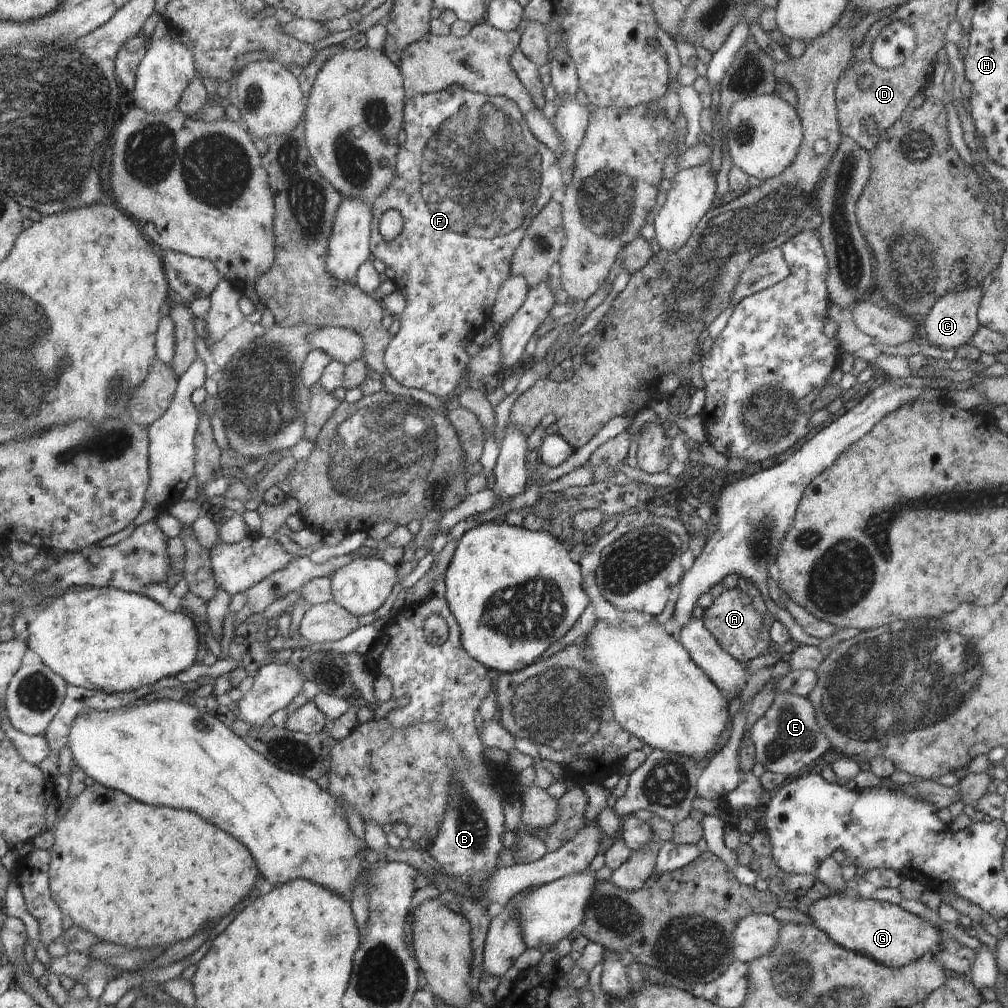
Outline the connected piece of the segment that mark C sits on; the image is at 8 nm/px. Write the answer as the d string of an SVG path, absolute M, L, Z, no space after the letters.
M982 286L972 287L964 289L962 292L946 293L938 302L934 303L920 325L921 335L927 338L929 345L948 350L949 348L957 349L969 343L971 336L980 327L977 310L982 298L981 288Z

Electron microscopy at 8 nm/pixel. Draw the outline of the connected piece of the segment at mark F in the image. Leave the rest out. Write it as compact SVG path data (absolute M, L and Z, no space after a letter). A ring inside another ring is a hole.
M455 85L428 95L416 94L416 96L406 98L404 101L403 128L406 140L398 149L395 177L392 179L388 190L371 202L371 253L377 259L382 260L386 266L390 266L392 270L395 270L395 277L392 280L397 287L396 290L406 300L404 311L397 316L400 320L400 329L387 346L384 353L384 364L388 374L398 384L406 386L406 388L418 388L418 390L430 392L430 394L445 400L449 396L456 395L461 389L460 382L463 380L466 365L469 364L471 357L466 352L466 347L473 343L474 337L484 330L485 324L490 320L490 309L498 298L502 283L511 277L511 260L518 245L525 237L526 229L529 228L529 224L539 211L552 199L552 194L558 188L562 188L564 183L562 182L561 168L557 163L557 156L530 132L520 109L509 98L500 95L489 97L488 95L470 92ZM386 210L398 210L404 219L404 226L400 236L388 242L384 242L380 232L378 232L378 220Z

